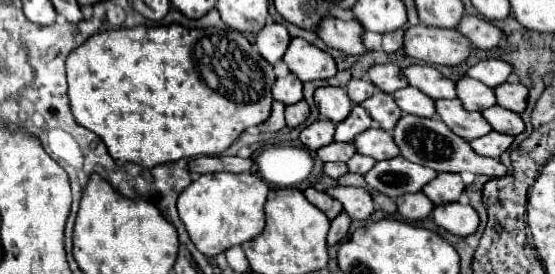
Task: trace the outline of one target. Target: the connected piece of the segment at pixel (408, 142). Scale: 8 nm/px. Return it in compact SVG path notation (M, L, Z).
M404 115L394 127L394 143L400 149L400 155L412 163L426 165L434 171L452 171L452 173L462 173L470 171L476 175L486 175L486 177L502 177L506 175L506 167L498 159L482 157L476 155L464 139L454 135L440 119L424 119L424 117L414 117L414 115Z

